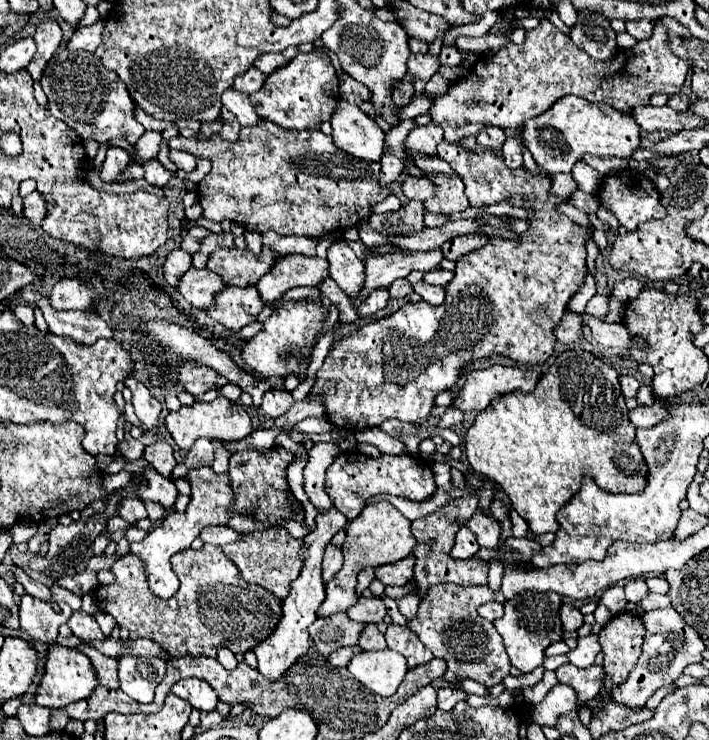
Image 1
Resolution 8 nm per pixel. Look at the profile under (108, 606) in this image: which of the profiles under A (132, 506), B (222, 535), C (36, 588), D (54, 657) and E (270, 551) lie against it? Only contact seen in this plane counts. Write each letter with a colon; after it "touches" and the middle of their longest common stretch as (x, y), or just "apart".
A: apart
B: touches (213, 543)
C: apart
D: apart
E: touches (245, 580)

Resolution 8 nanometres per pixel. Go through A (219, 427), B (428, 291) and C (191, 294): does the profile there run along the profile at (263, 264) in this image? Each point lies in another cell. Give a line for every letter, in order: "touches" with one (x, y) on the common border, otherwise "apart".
A: apart
B: apart
C: touches (217, 275)

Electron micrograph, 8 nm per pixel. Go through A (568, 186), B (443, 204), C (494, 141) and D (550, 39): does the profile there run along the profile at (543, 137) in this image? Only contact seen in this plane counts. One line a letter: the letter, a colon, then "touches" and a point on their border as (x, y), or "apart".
A: touches (560, 172)
B: apart
C: apart
D: touches (576, 96)

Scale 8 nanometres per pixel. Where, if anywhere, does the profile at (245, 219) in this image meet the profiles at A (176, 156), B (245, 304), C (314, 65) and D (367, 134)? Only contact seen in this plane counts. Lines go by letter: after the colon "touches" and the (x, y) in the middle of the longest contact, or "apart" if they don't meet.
A: touches (185, 151)
B: apart
C: touches (288, 129)
D: touches (351, 154)

